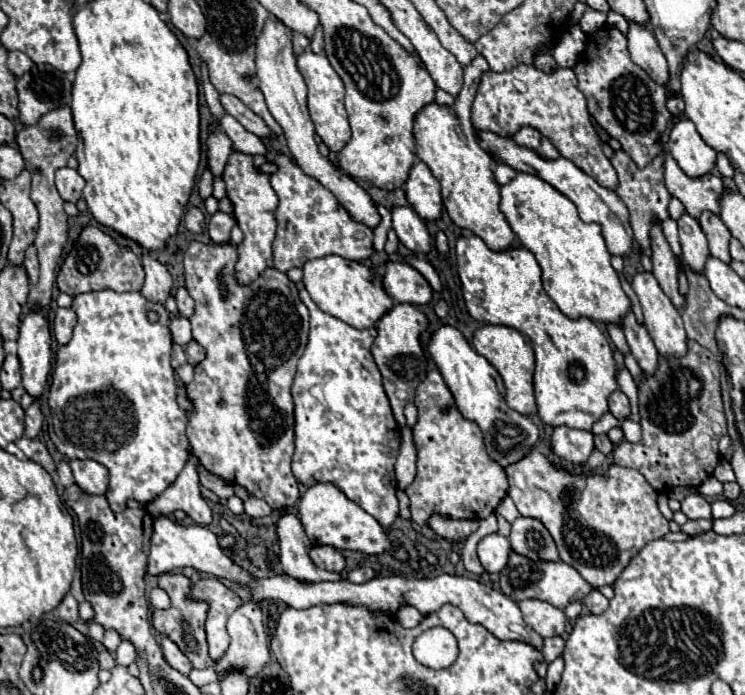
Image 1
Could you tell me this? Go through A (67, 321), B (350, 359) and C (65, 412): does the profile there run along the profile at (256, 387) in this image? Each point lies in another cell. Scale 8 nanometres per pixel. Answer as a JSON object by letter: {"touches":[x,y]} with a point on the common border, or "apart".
{"A":"apart","B":{"touches":[292,384]},"C":{"touches":[186,434]}}

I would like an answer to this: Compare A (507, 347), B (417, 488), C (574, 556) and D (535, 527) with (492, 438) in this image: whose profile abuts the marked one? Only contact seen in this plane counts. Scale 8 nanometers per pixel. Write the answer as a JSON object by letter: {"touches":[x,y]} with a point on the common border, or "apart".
{"A":{"touches":[500,377]},"B":{"touches":[469,420]},"C":{"touches":[520,458]},"D":"apart"}

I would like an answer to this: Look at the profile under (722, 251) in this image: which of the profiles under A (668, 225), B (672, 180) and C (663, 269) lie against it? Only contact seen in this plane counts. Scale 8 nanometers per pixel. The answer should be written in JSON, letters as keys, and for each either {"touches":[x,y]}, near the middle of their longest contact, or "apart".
{"A":"apart","B":{"touches":[710,211]},"C":"apart"}

